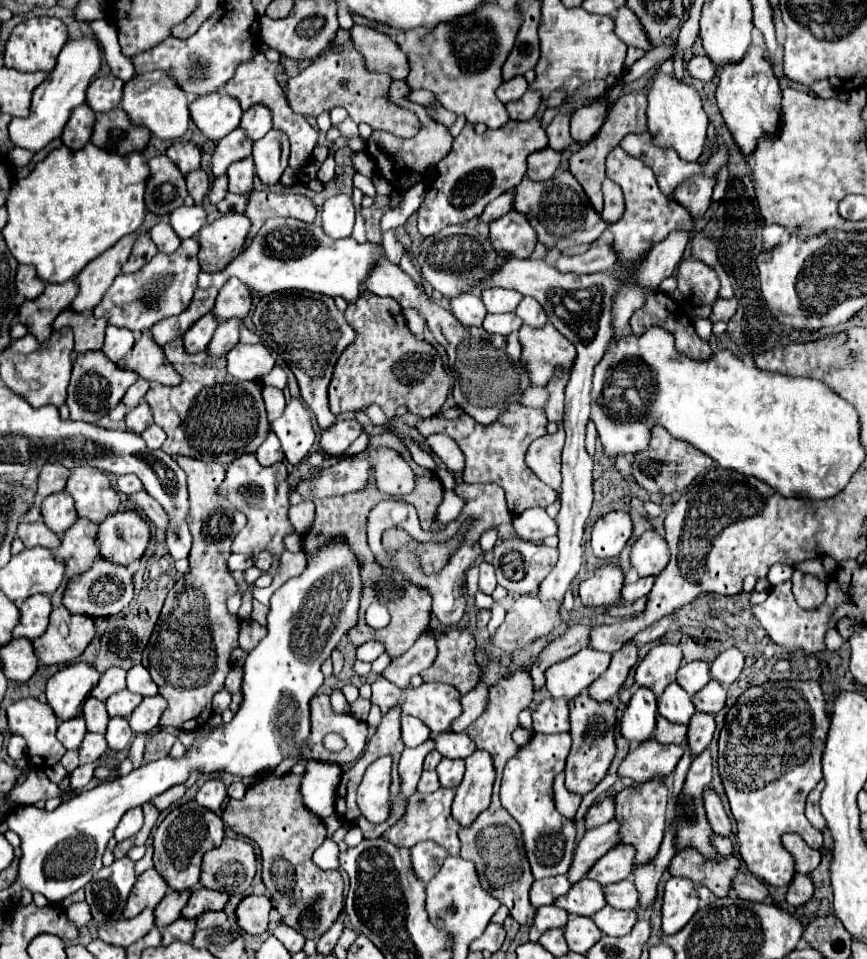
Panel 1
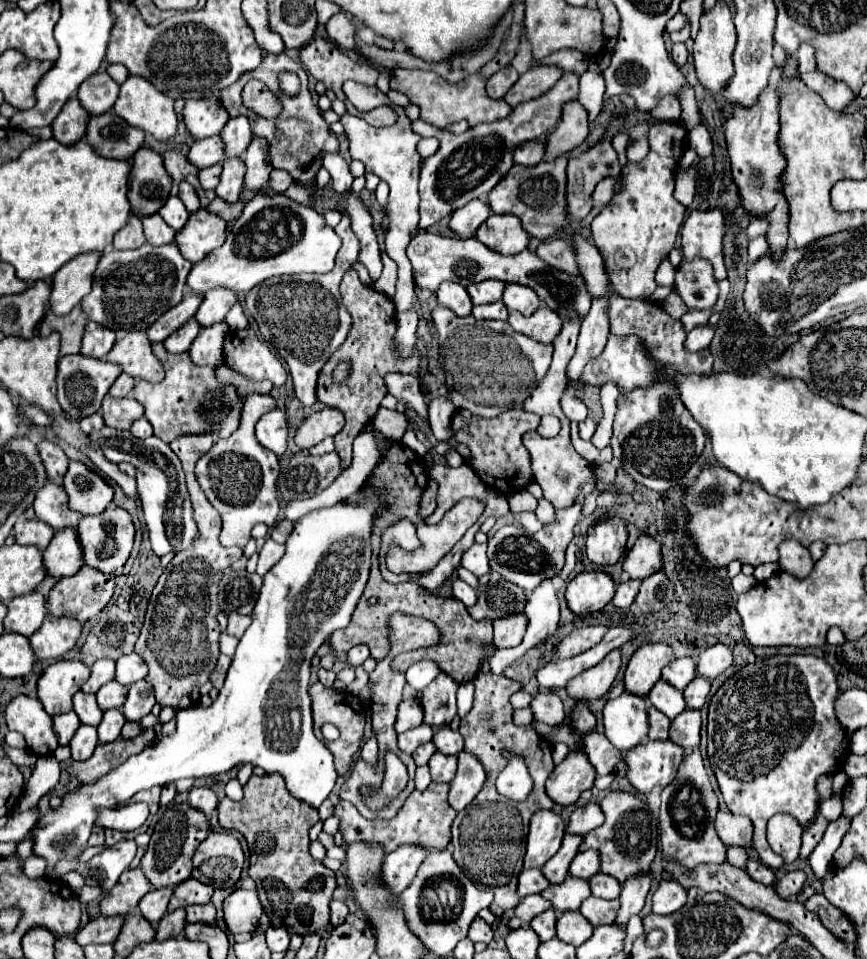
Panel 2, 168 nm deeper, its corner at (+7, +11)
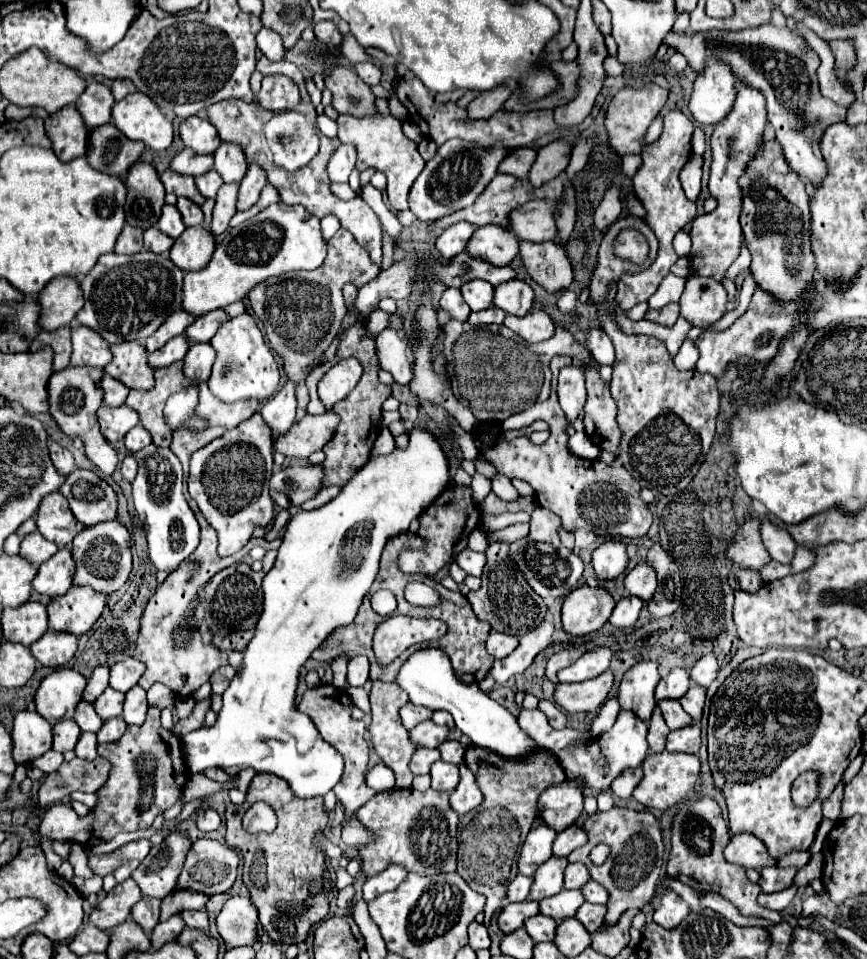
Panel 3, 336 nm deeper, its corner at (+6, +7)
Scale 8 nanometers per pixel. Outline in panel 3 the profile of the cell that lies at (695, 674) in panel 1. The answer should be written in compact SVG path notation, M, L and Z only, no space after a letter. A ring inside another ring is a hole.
M676 668L664 678L656 688L656 700L678 700L690 686L690 676L686 670Z

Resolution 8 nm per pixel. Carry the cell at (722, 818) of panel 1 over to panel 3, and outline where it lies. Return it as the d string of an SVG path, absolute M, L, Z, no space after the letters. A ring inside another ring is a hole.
M738 834L732 836L730 844L724 850L724 856L728 862L744 866L744 868L764 868L764 866L776 866L776 860L772 860L766 852L766 846L752 834Z

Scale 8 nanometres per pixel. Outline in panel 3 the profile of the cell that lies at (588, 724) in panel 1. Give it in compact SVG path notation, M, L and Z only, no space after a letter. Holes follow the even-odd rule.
M566 780L560 786L550 786L538 798L540 818L544 824L552 826L556 832L572 826L578 816L582 814L582 782L580 780Z

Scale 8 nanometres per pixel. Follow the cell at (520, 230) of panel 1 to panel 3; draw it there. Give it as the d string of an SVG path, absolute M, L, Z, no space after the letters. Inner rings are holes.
M482 226L468 240L466 252L492 266L508 266L518 254L518 238L508 228Z

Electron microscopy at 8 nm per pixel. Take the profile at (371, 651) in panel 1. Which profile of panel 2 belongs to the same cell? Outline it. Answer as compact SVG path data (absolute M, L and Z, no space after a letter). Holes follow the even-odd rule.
M359 644L359 646L353 646L347 654L349 654L349 664L351 664L351 666L359 666L359 664L363 664L365 658L369 656L369 650L367 650L367 646Z

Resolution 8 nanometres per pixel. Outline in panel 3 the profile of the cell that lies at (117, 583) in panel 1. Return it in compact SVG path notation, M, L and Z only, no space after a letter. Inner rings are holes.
M72 586L64 596L48 604L48 626L54 632L80 636L88 632L104 610L104 596L90 586Z

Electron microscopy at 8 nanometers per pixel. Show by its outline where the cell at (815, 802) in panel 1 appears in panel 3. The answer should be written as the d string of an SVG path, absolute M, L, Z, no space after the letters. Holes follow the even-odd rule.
M770 866L770 868L762 868L760 870L762 878L760 878L760 888L762 892L780 892L786 886L792 886L792 878L796 874L796 868L780 868L780 866Z

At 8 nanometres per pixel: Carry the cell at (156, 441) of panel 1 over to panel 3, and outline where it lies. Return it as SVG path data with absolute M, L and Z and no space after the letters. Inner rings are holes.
M134 426L128 434L126 434L126 438L124 438L124 444L126 444L126 450L130 452L130 454L134 454L136 450L142 450L144 446L148 446L152 442L152 438L150 438L150 434L144 430L144 426Z

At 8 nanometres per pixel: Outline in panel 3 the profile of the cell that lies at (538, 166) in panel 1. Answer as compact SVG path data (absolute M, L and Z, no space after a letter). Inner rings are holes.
M516 148L516 150L510 150L508 156L504 158L504 162L498 166L498 172L502 174L512 174L516 178L526 178L532 164L534 164L534 158L536 158L536 150L534 148Z

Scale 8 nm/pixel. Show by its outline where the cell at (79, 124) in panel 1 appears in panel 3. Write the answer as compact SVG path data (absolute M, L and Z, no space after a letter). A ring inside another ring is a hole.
M64 106L62 110L46 118L46 134L52 140L52 150L62 162L70 162L86 154L88 128L74 106Z

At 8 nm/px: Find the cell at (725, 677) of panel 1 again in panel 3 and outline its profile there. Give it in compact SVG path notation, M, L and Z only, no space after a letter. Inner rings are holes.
M708 654L704 658L700 658L694 668L690 670L690 680L696 682L698 686L704 686L708 688L718 676L718 662L714 658L714 654Z

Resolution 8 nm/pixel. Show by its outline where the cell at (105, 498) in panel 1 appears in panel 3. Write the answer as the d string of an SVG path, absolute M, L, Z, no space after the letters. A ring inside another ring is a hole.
M76 470L66 476L60 492L66 496L72 514L84 526L116 518L116 494L92 470Z

